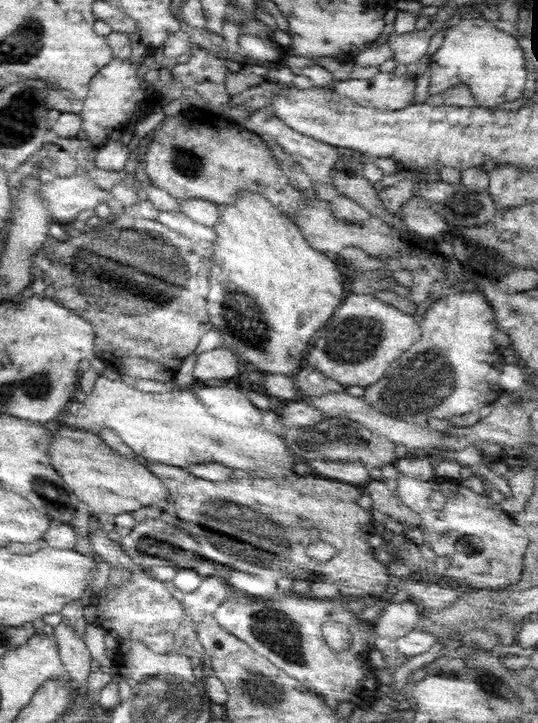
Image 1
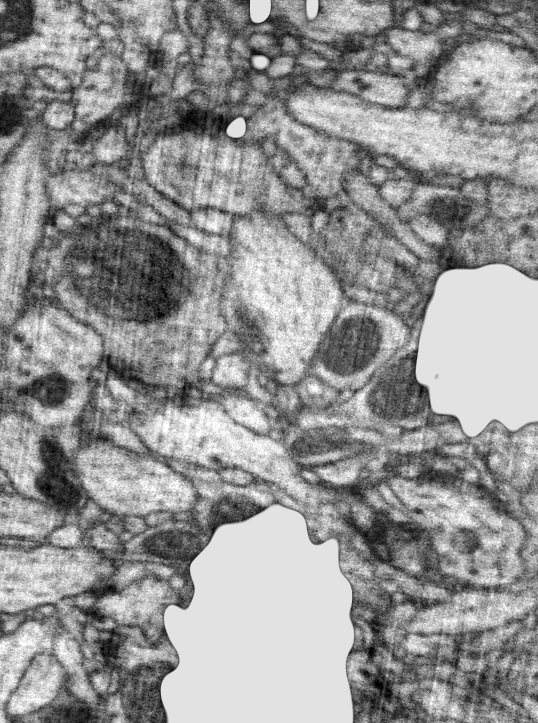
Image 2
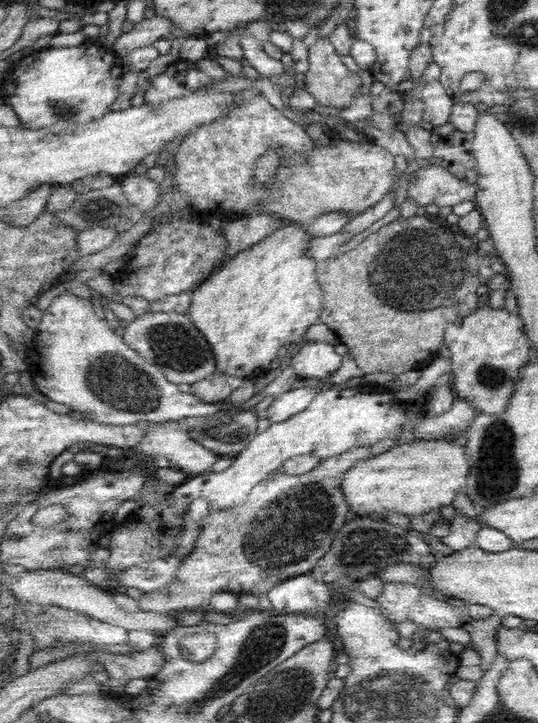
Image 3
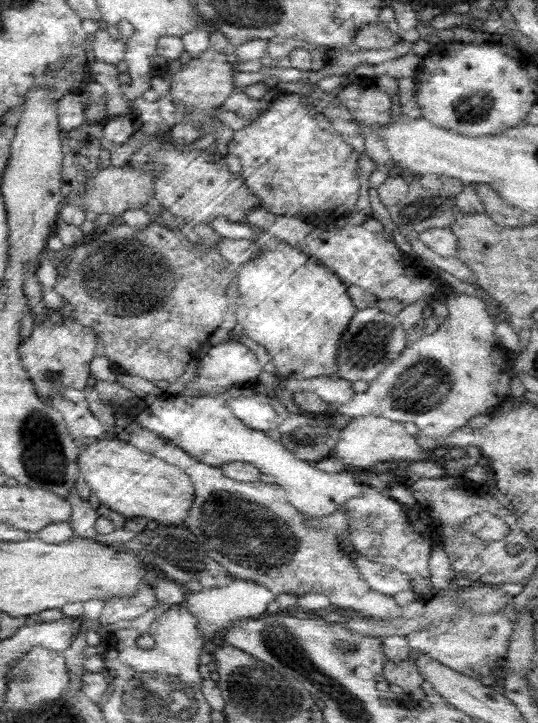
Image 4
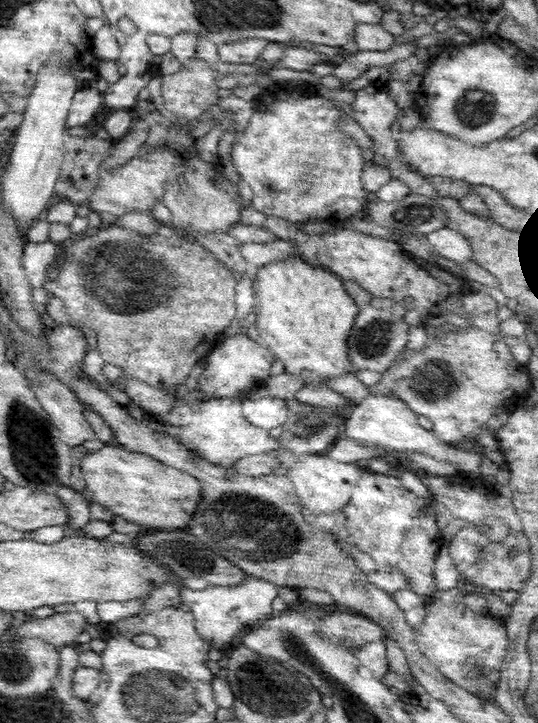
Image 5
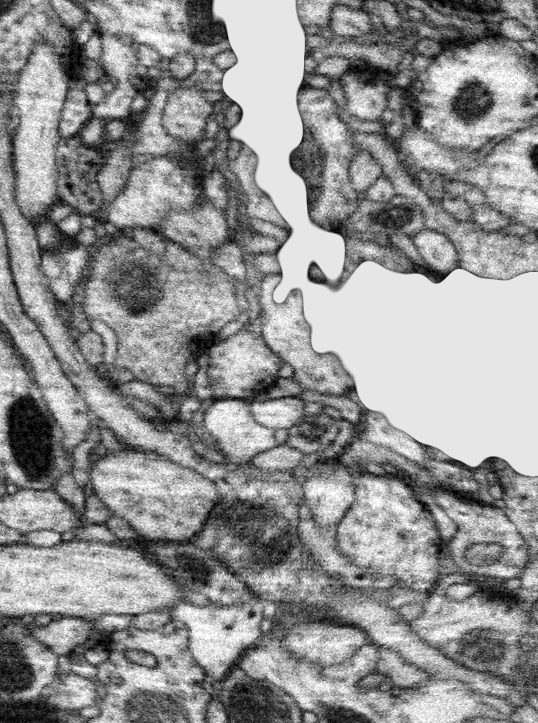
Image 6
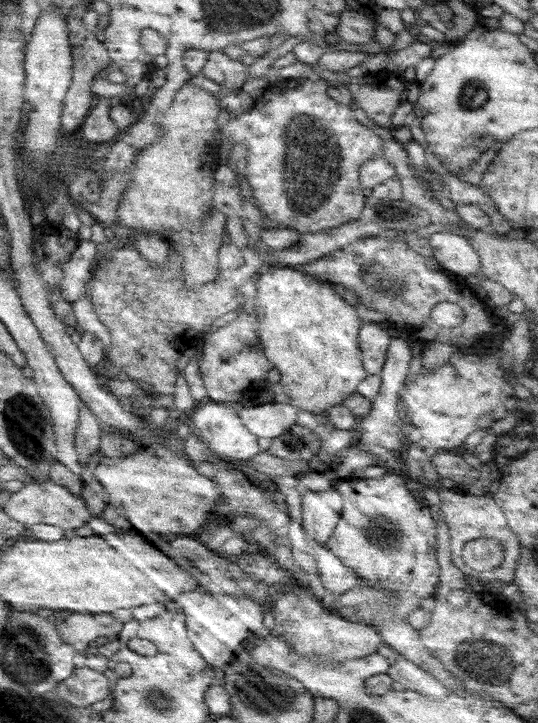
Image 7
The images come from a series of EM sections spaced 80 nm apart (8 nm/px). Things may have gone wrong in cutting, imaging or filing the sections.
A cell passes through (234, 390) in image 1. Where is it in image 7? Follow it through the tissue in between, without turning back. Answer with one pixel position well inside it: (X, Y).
(269, 420)

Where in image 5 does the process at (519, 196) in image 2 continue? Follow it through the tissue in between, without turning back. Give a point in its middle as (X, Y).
(501, 211)

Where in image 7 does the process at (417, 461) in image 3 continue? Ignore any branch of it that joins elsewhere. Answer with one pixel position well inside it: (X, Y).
(160, 493)

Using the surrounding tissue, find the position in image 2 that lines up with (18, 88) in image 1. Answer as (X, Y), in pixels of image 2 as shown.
(6, 74)

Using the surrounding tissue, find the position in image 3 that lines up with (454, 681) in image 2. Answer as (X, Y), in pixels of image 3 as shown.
(66, 658)

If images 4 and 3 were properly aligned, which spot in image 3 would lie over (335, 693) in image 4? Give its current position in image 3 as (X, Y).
(209, 698)

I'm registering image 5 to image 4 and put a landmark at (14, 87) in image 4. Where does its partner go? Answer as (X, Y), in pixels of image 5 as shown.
(25, 85)

